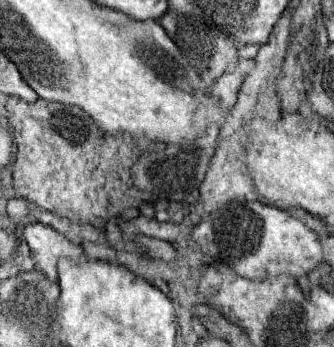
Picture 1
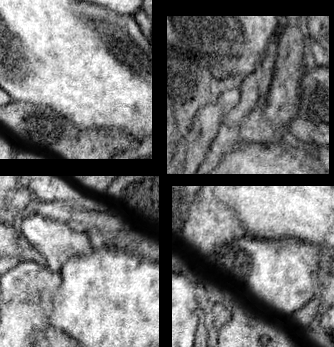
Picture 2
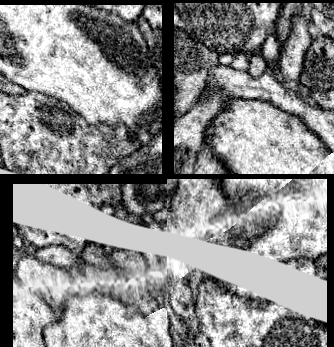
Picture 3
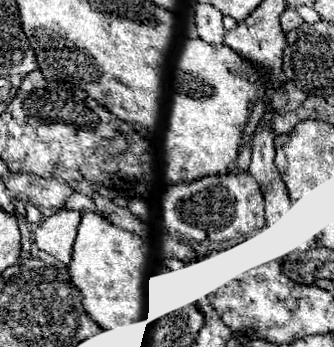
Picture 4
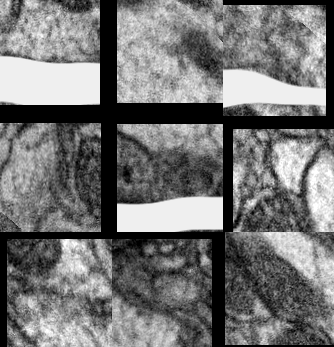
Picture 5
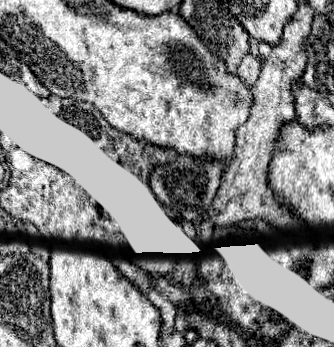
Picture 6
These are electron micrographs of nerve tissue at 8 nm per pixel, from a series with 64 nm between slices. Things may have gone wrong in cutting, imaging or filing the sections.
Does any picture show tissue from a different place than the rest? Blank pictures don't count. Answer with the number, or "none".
none

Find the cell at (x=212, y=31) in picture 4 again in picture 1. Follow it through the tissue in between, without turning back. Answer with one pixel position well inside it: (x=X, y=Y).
(x=228, y=87)

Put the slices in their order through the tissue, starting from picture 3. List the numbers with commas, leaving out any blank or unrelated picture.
3, 2, 1, 6, 5, 4

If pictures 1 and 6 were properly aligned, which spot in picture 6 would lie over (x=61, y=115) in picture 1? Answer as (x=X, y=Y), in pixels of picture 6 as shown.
(x=74, y=110)

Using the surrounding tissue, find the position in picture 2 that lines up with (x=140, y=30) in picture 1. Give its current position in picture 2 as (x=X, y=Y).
(x=116, y=26)

